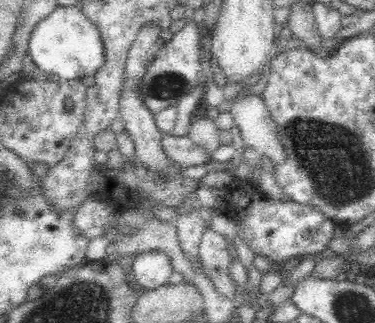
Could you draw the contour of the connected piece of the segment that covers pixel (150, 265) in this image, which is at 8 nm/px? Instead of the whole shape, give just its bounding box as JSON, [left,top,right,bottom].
[131,250,173,291]

